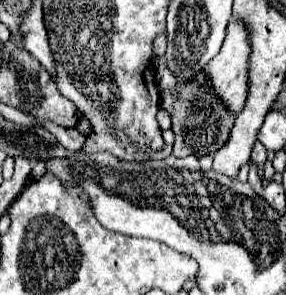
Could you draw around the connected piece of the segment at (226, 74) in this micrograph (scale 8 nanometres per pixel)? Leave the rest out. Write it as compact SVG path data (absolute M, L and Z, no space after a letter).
M233 19L227 25L227 37L223 41L221 51L205 67L205 73L211 81L211 85L215 87L219 97L225 101L229 111L233 111L233 113L243 109L245 99L247 99L247 91L249 91L249 55L251 55L249 29L245 27L245 23L241 19Z

